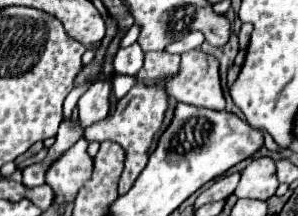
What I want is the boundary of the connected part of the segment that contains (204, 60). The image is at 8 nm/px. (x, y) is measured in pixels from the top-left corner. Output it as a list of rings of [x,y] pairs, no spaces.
[[[200,49],[182,55],[182,69],[168,85],[172,99],[196,107],[222,111],[226,101],[218,77],[218,59]]]

